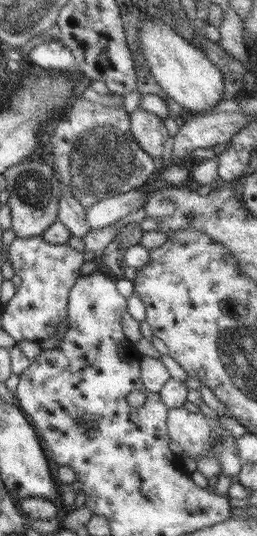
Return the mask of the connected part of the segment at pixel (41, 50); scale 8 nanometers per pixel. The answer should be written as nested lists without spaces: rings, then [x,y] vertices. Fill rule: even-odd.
[[[54,34],[50,35],[45,42],[29,50],[27,60],[46,70],[53,69],[61,72],[76,70],[72,51],[65,47]]]

